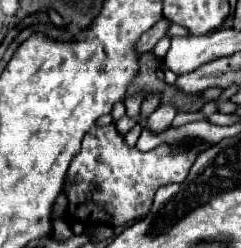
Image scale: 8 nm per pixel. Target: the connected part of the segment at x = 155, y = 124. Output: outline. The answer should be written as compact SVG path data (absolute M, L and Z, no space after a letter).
M160 104L158 110L150 114L146 128L154 130L154 132L162 132L162 130L170 128L174 116L176 116L176 106L174 104Z

